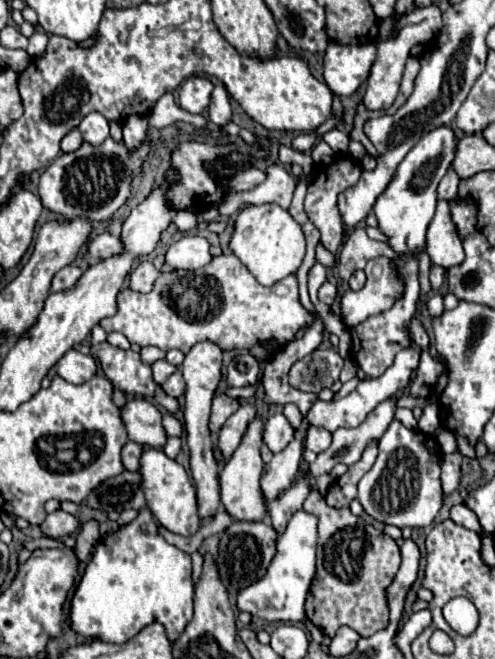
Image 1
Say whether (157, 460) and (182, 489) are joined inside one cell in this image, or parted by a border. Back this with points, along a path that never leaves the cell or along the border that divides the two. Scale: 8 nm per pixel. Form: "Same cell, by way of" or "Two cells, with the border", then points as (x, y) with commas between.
Same cell, by way of (161, 488)

